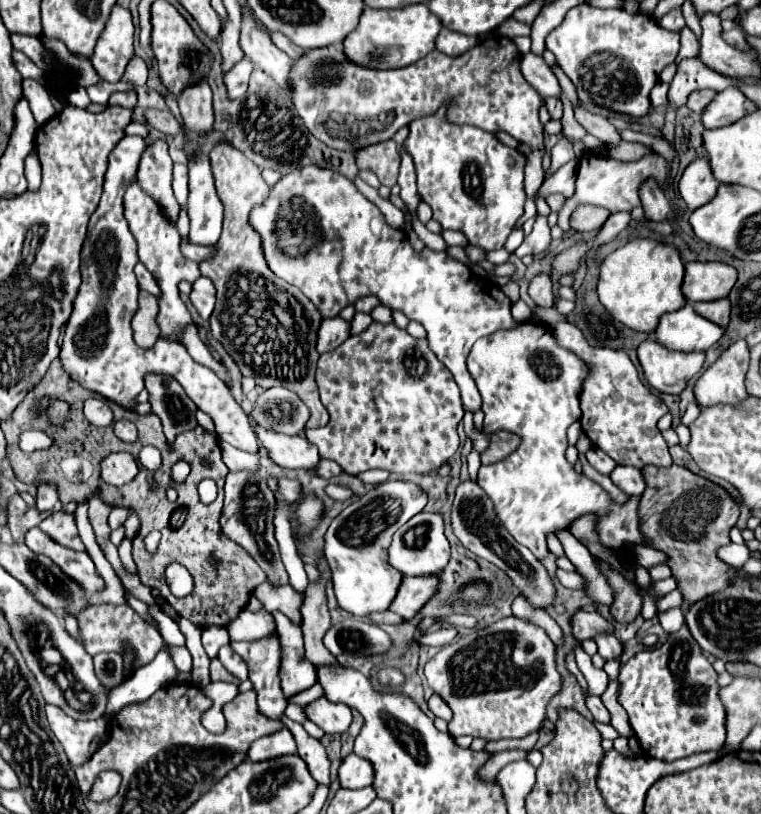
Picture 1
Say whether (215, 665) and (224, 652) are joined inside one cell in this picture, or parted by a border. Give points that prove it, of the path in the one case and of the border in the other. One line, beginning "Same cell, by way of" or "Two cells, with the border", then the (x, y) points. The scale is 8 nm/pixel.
Two cells, with the border (218, 657), (223, 667), (242, 682)

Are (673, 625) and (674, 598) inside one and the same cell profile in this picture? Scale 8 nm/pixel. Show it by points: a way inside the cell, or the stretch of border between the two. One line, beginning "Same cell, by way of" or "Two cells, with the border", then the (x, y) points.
Two cells, with the border (658, 612), (666, 611), (667, 609), (673, 607), (681, 608)

